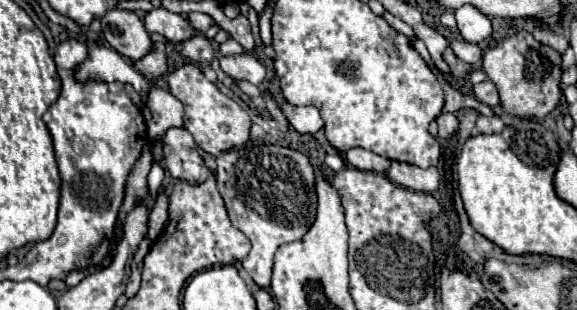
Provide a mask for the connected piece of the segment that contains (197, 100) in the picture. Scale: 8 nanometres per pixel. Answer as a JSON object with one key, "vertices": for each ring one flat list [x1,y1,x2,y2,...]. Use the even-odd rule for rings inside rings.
{"vertices":[[184,64,174,70,168,76,168,88,184,104,184,128,194,136,196,144,204,152,218,156,220,152,246,144,252,124,248,112,240,108,232,98,222,94,210,80,206,80,196,64]]}

